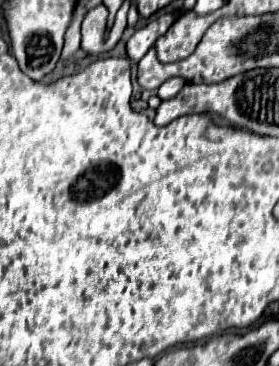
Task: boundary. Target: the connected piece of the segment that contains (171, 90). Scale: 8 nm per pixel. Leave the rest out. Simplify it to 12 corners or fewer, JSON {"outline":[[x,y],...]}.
{"outline":[[170,78],[160,86],[158,98],[176,96],[186,84],[184,78]]}

